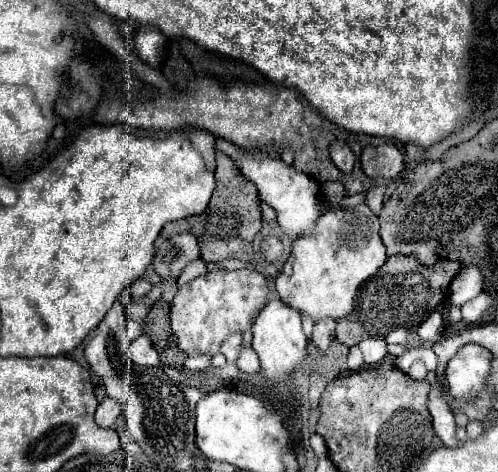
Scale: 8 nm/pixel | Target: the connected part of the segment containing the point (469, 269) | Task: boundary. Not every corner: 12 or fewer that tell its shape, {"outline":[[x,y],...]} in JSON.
{"outline":[[466,266],[450,284],[452,304],[462,306],[482,290],[480,270]]}

